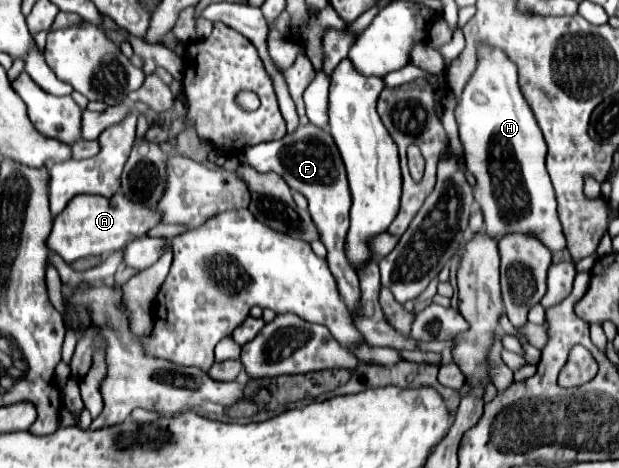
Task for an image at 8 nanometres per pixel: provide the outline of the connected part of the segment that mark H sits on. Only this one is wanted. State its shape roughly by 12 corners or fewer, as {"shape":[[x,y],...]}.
{"shape":[[498,48],[456,120],[484,230],[566,248],[546,142]]}

